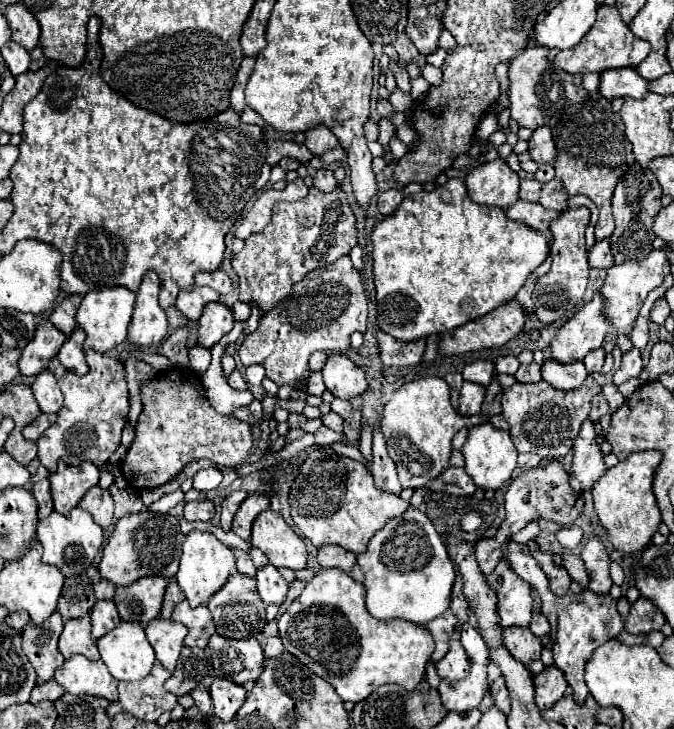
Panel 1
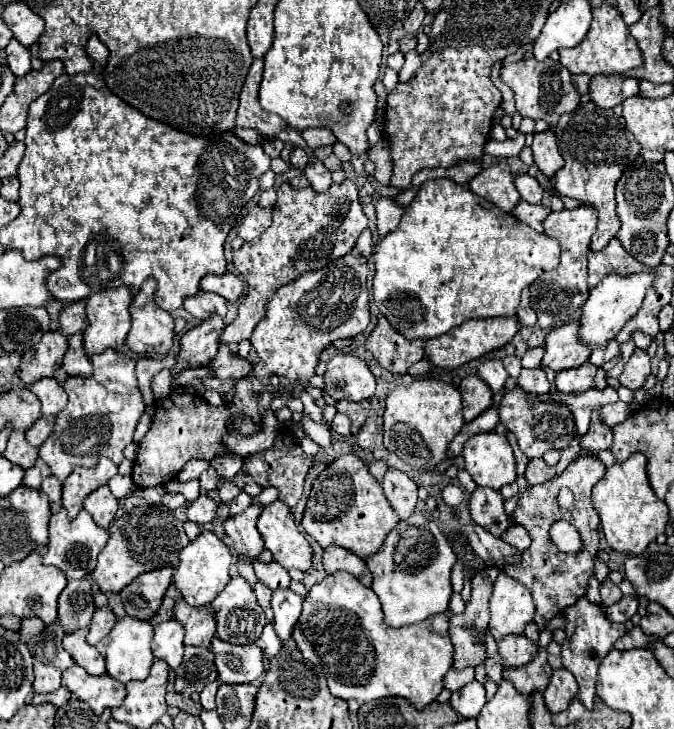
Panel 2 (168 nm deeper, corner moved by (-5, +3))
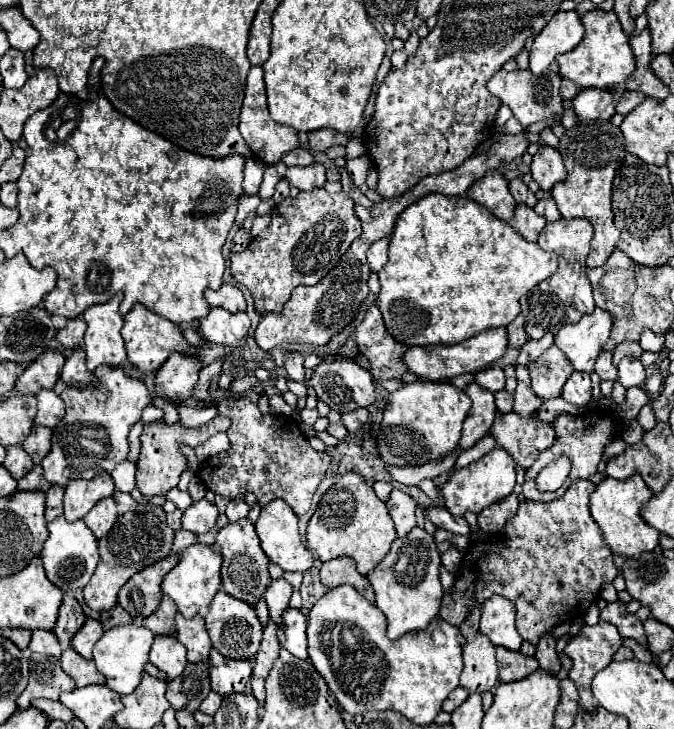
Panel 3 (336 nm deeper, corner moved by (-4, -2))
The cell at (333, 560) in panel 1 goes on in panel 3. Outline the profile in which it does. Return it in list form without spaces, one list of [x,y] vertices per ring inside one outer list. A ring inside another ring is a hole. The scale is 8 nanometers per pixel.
[[[337,557],[337,559],[331,559],[331,561],[325,561],[321,565],[321,583],[327,587],[327,589],[333,589],[337,585],[343,585],[343,583],[349,583],[353,585],[367,601],[373,603],[373,589],[371,589],[371,583],[365,575],[361,575],[355,567],[355,561],[351,557]]]

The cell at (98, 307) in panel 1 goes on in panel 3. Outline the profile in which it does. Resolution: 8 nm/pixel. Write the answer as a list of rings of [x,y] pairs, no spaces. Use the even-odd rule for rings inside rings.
[[[117,293],[111,301],[101,305],[91,305],[85,309],[83,319],[87,321],[85,331],[85,353],[87,369],[93,371],[99,365],[121,365],[125,357],[125,345],[121,337],[123,315],[119,313],[119,303],[123,295]]]

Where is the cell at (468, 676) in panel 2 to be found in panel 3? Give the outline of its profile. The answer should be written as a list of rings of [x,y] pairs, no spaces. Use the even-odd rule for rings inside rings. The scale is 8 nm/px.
[[[455,687],[455,689],[449,693],[447,701],[443,703],[443,709],[445,709],[447,713],[451,713],[451,711],[453,711],[455,707],[459,707],[467,697],[469,697],[469,691],[467,691],[467,689],[463,689],[463,687]]]

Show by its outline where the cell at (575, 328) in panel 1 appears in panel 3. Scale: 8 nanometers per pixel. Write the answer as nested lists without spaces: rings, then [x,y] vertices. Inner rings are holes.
[[[551,345],[537,361],[529,363],[529,375],[531,375],[531,387],[535,395],[549,399],[559,397],[561,387],[569,379],[569,375],[575,371],[571,367],[571,361],[565,357],[565,353],[559,353],[557,345]]]

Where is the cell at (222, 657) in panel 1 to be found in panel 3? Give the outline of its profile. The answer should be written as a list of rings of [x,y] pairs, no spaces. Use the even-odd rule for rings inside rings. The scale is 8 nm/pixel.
[[[211,649],[209,655],[209,677],[211,677],[211,689],[219,695],[229,693],[243,693],[247,683],[251,681],[253,661],[251,659],[229,659],[223,657],[217,649]]]

